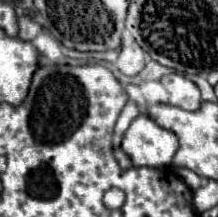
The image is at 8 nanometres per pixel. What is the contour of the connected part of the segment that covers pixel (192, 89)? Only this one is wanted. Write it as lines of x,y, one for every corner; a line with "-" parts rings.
171,72
161,78
161,84
169,92
169,104
179,106
183,110
195,110
201,104
201,92
197,84
193,84
189,78
185,78
179,72

